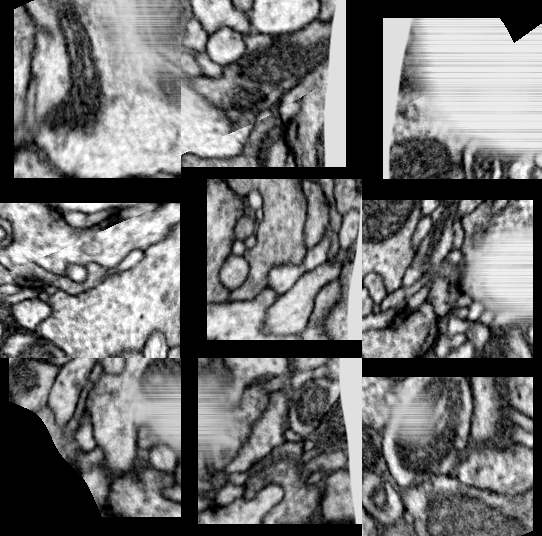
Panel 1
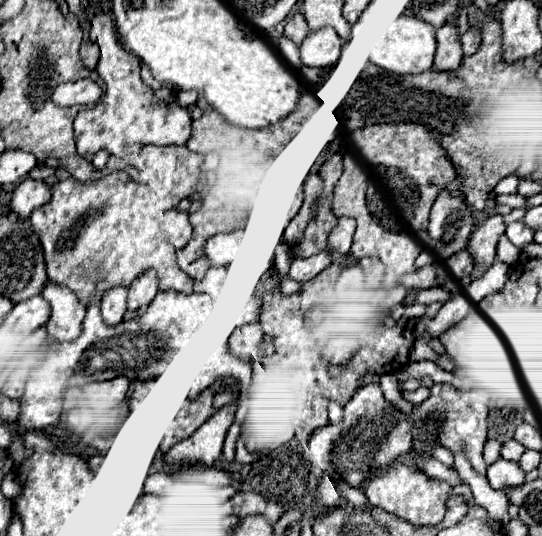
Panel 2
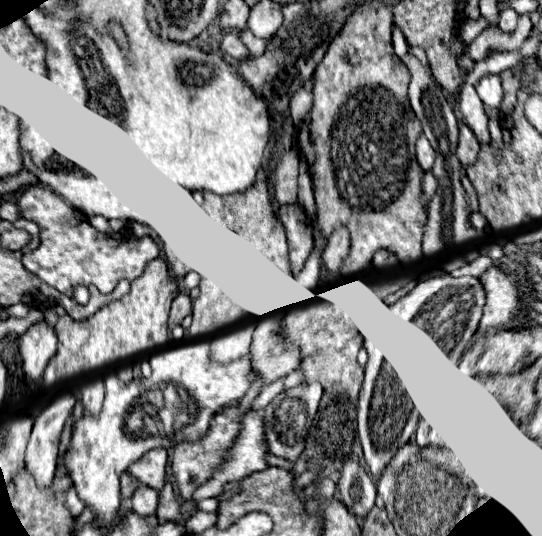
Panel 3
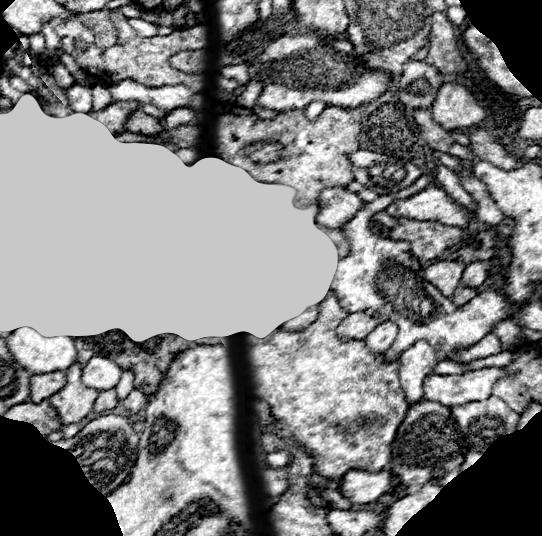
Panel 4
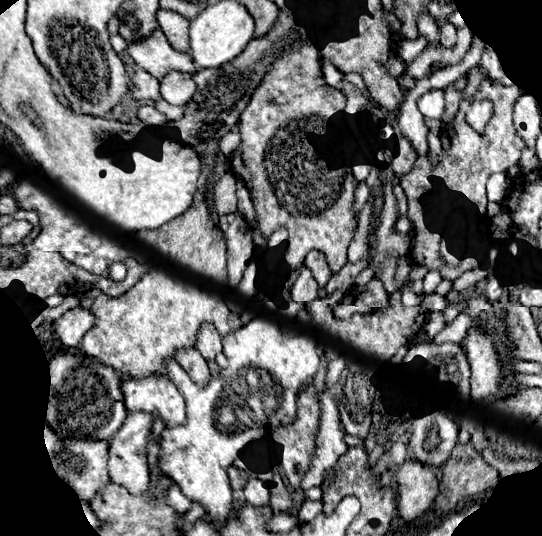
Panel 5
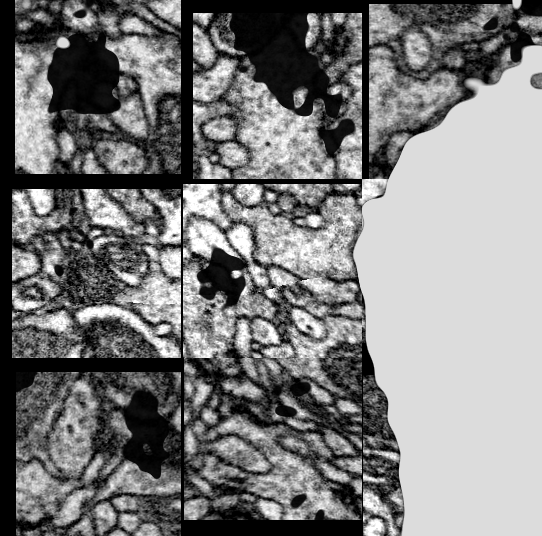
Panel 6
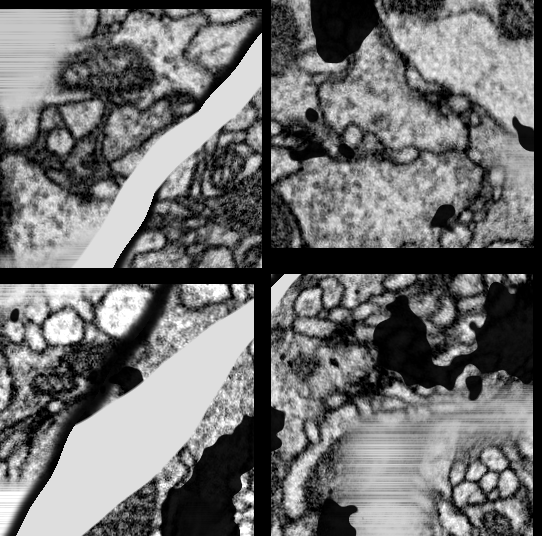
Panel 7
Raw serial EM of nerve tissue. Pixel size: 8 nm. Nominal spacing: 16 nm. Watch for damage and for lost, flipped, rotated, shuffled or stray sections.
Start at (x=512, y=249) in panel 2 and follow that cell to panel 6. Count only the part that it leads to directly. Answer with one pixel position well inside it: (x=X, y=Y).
(x=357, y=487)

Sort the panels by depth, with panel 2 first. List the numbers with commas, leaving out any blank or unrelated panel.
2, 4, 7, 6, 1, 5, 3

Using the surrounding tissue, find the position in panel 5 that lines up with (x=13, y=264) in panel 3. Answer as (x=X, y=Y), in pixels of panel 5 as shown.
(x=50, y=256)

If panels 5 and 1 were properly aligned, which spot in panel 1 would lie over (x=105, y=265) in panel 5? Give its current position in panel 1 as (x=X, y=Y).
(x=65, y=267)

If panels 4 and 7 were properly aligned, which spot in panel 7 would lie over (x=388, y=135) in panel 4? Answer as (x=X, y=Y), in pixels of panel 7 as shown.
(x=248, y=199)

